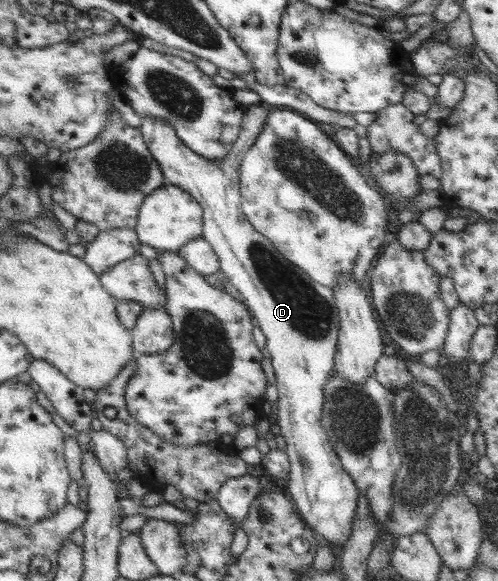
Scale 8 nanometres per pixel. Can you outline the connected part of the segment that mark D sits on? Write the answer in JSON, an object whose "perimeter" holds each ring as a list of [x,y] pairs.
{"perimeter":[[[257,104],[247,107],[246,117],[243,120],[243,130],[234,149],[220,161],[211,161],[195,150],[186,146],[179,137],[175,127],[168,121],[157,117],[142,117],[141,131],[148,143],[151,153],[163,167],[166,183],[179,186],[188,191],[203,206],[204,230],[203,237],[212,245],[216,256],[220,259],[221,271],[236,290],[245,298],[258,326],[267,338],[267,350],[275,372],[275,386],[278,390],[278,424],[281,435],[285,437],[285,452],[291,463],[291,473],[288,482],[288,491],[302,515],[304,522],[312,531],[315,531],[321,540],[338,546],[340,549],[355,533],[355,518],[359,508],[360,494],[355,480],[343,468],[327,430],[322,424],[324,414],[324,389],[328,381],[335,374],[335,356],[339,345],[341,318],[337,307],[336,297],[332,287],[315,279],[302,270],[296,263],[286,259],[269,238],[266,238],[249,221],[244,214],[241,191],[240,167],[244,155],[255,145],[260,134],[267,126],[270,111]]]}

